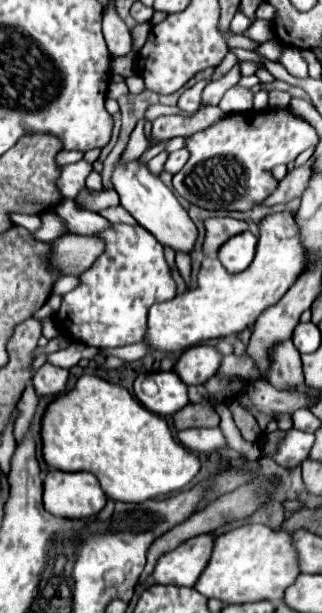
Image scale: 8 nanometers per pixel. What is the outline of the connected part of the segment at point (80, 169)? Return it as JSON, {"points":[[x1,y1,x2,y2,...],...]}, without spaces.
{"points":[[80,160,76,164,64,166,62,168,62,176,58,180,58,190,64,198,76,198,84,188,86,188,86,178,92,172,92,164,88,164,86,160]]}

